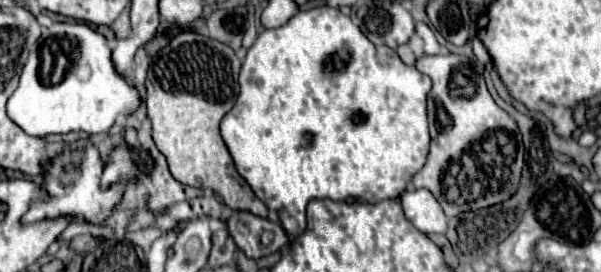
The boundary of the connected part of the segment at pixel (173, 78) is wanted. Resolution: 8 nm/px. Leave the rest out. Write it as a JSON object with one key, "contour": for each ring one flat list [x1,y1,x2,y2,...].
{"contour":[[180,32,152,58,146,78,146,108,152,122,152,138,178,182,194,188,212,188,224,198,226,206,266,218,266,204,256,198,248,182,236,172,218,128,236,102,238,72,240,60,230,46,196,32]]}

